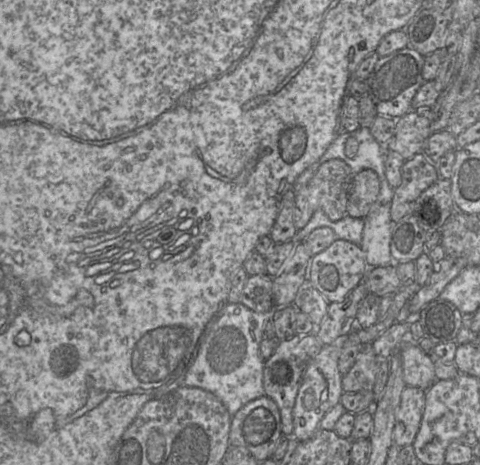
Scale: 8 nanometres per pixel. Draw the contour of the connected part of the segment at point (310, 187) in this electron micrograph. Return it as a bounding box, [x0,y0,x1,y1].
[293,159,354,230]

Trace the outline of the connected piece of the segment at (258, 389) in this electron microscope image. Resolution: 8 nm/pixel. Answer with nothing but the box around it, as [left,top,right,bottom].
[183,303,272,416]

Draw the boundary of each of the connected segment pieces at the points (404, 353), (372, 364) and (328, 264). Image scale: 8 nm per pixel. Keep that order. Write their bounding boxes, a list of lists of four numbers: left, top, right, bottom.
[[399,343,437,390],[342,344,378,393],[308,239,367,303]]

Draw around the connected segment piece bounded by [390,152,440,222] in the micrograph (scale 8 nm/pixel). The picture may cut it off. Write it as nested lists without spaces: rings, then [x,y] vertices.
[[[423,152],[404,161],[401,184],[394,189],[390,216],[393,222],[412,215],[421,193],[440,178],[437,167]]]

